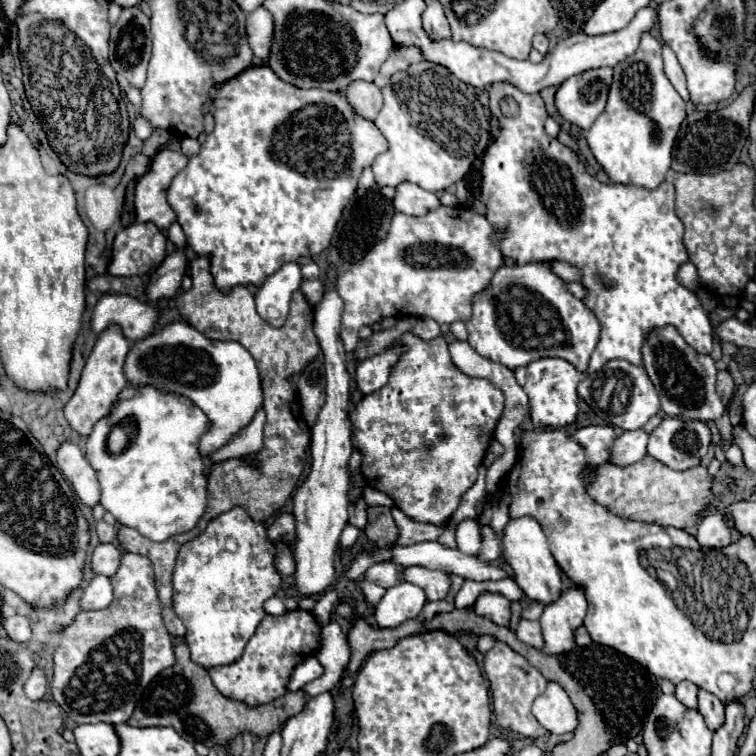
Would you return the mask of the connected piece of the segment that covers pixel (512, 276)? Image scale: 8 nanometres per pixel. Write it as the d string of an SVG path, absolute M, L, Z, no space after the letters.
M528 263L528 265L502 265L490 287L486 287L482 293L478 293L472 301L474 313L472 319L466 323L466 329L470 333L468 343L482 355L488 357L508 369L526 367L528 363L544 357L560 357L570 361L578 371L588 369L588 359L598 343L600 335L600 323L594 317L594 313L582 305L580 299L570 295L566 291L566 285L560 277L556 277L544 263Z

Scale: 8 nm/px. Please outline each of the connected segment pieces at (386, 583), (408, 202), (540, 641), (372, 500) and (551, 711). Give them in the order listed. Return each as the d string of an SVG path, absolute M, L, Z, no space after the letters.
M376 563L364 573L366 581L372 581L384 589L394 587L398 583L398 567L394 563Z
M400 183L396 187L396 197L394 197L394 209L406 215L426 215L434 211L440 205L438 197L432 191L422 189L420 185L414 183Z
M520 619L518 629L516 629L516 637L518 637L522 643L532 645L532 647L536 647L536 649L542 649L542 647L544 647L544 637L542 637L542 629L540 629L540 623L538 623L538 621Z
M366 487L366 489L364 489L364 499L366 499L368 505L394 507L394 501L392 501L388 495L384 495L382 491L376 491L376 489L372 489L372 487Z
M548 681L546 691L534 699L532 713L550 733L572 733L578 725L578 713L570 697L556 681Z

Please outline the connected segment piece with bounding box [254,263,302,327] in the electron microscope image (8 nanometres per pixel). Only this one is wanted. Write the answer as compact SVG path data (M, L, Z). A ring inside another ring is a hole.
M286 263L280 271L270 275L256 291L258 315L272 327L282 327L288 317L288 301L298 289L298 263Z

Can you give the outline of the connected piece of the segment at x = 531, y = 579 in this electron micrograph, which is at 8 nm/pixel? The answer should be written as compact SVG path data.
M528 515L520 517L520 519L510 519L506 523L504 535L502 535L502 553L514 571L514 581L528 595L528 599L540 601L544 605L558 599L558 595L562 593L560 569L548 549L548 539L546 539L540 523L536 523L536 519L528 517Z

